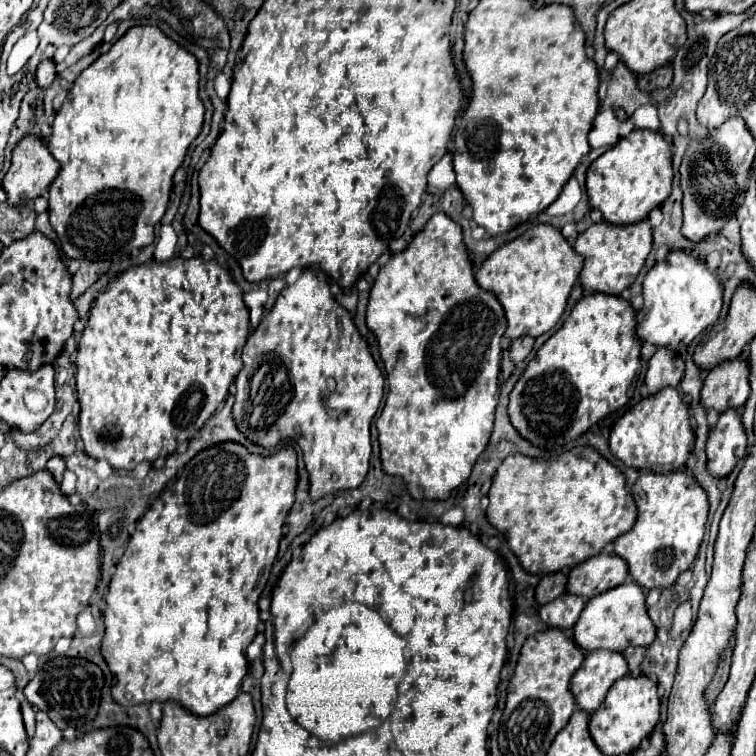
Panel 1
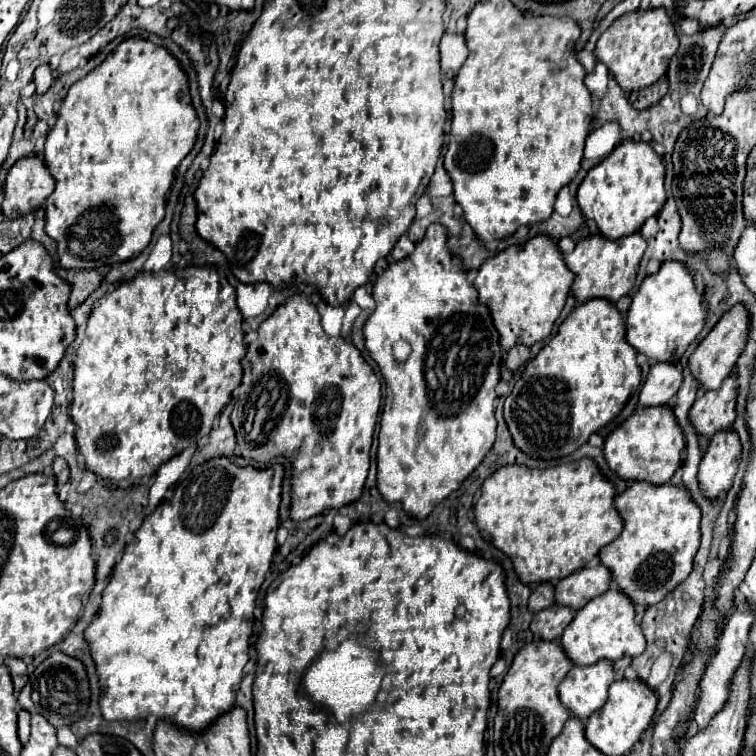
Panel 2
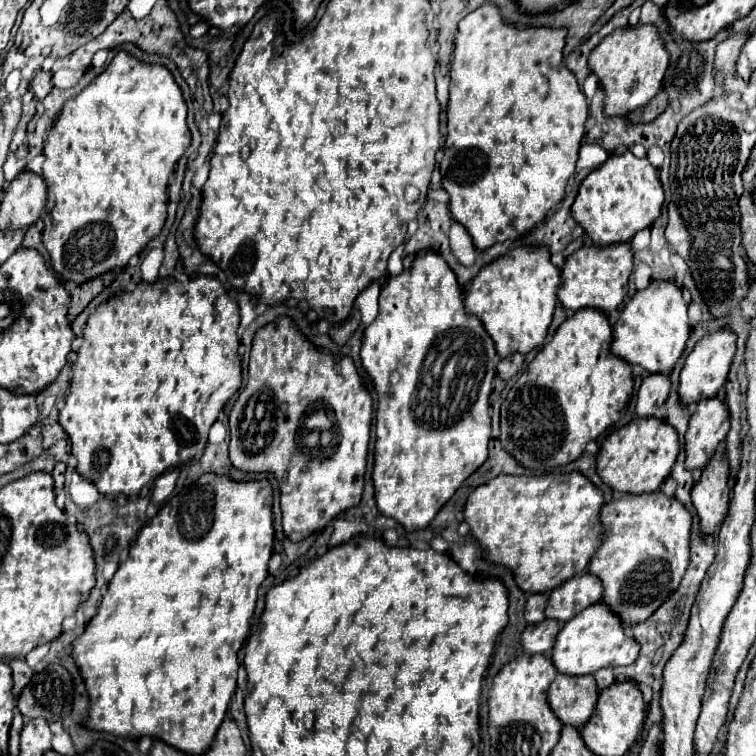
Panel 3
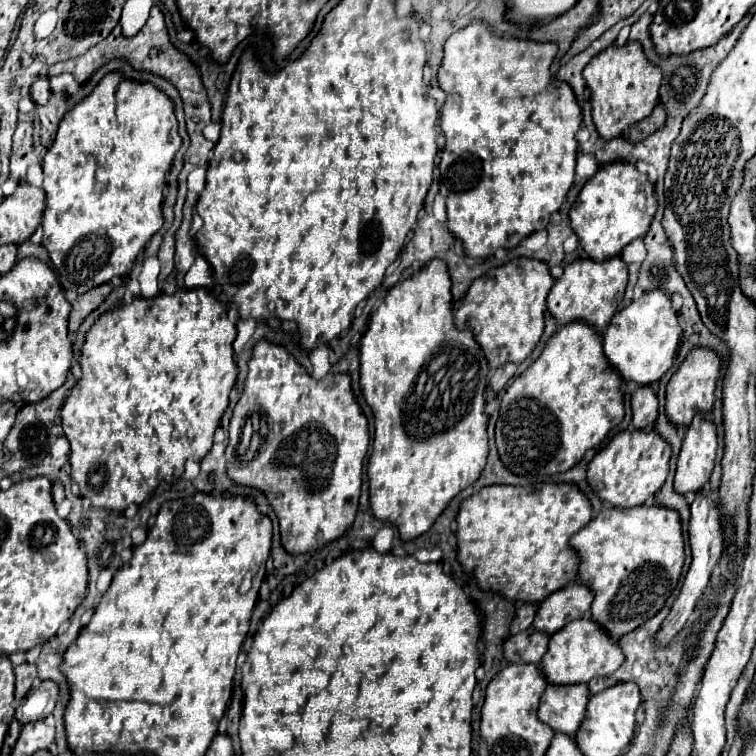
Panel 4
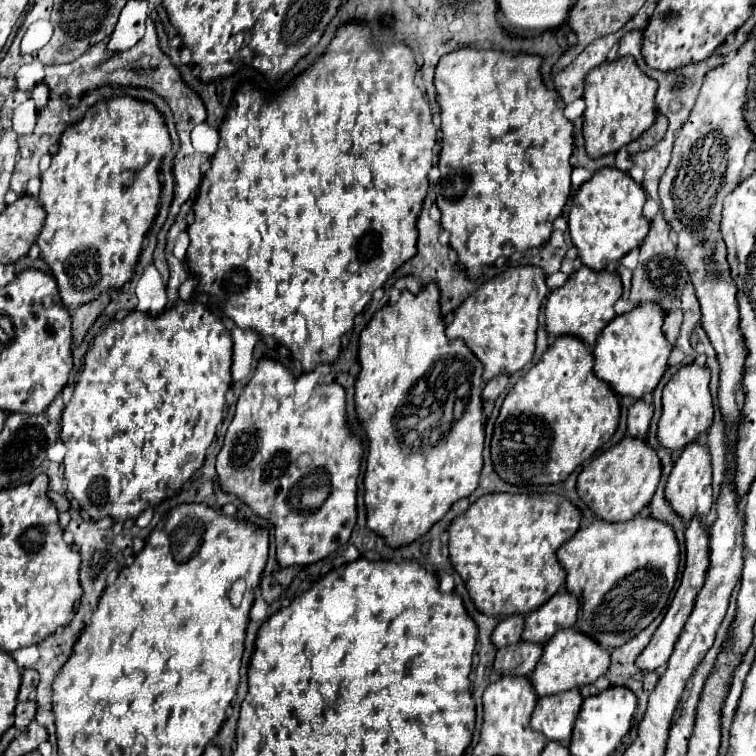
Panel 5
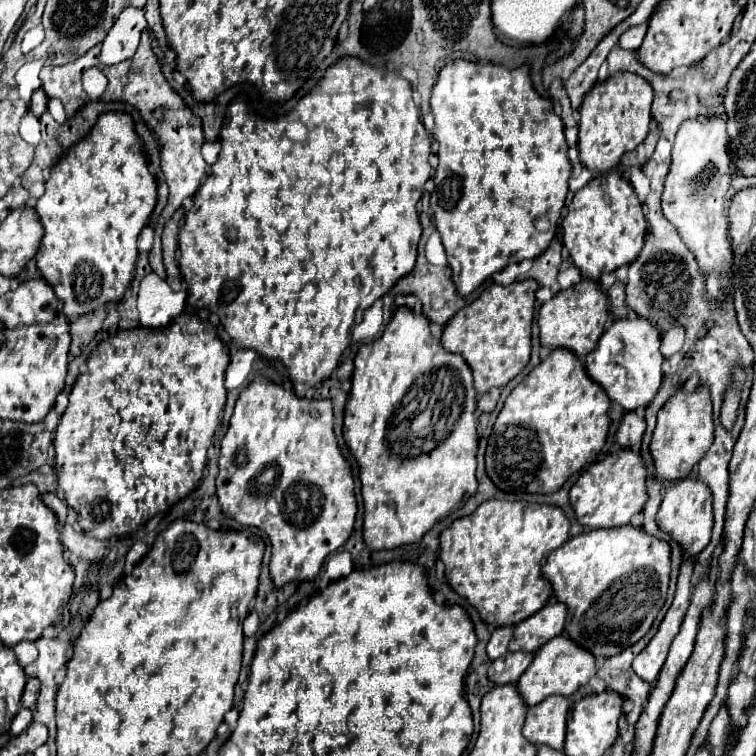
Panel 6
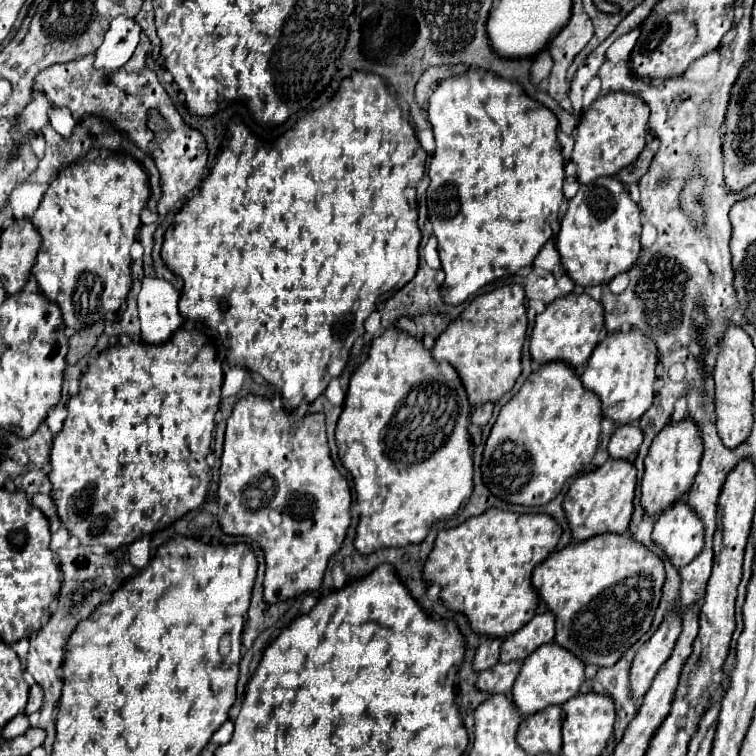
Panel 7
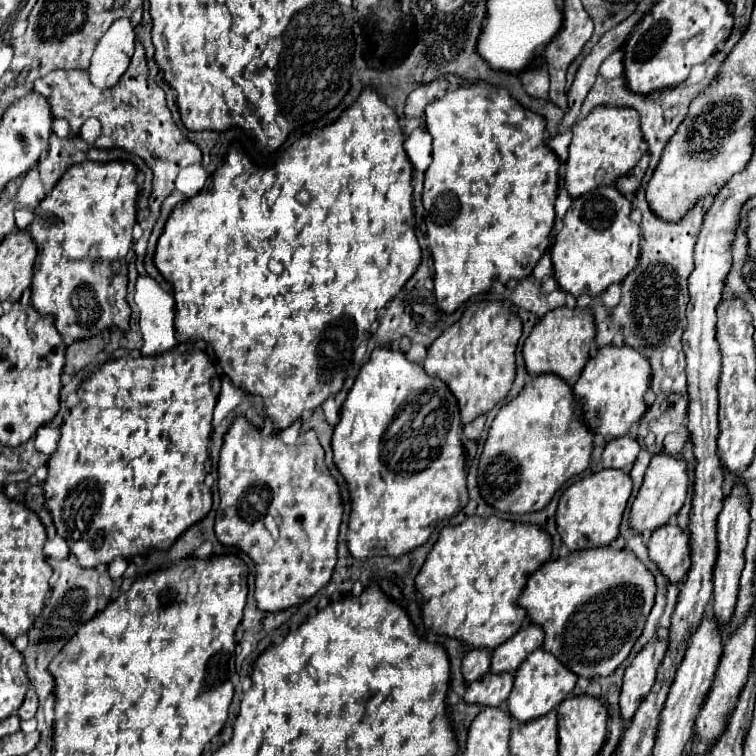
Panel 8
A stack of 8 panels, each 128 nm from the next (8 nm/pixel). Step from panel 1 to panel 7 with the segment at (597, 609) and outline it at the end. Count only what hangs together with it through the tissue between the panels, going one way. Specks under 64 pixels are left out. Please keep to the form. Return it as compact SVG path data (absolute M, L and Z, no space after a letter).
M554 642L536 648L524 660L522 670L514 682L514 688L512 688L514 698L512 700L514 700L516 708L522 714L536 714L536 712L544 710L546 706L564 704L566 700L576 696L580 686L584 684L584 680L586 680L584 668L586 666L584 666L584 662L580 662L580 658L572 658L572 654L568 654L568 650L564 650L562 646L556 646Z

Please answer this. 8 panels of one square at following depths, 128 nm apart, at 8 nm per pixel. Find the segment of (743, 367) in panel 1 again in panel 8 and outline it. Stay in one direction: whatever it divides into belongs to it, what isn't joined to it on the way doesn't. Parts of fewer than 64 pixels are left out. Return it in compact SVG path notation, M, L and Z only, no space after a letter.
M676 522L660 526L660 530L652 532L648 540L650 560L656 562L670 582L680 582L688 574L690 550L690 534L676 526Z

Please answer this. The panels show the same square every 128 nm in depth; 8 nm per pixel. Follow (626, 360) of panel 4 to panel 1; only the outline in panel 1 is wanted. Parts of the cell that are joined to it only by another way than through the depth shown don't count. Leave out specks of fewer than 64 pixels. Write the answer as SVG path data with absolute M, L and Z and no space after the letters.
M672 250L658 262L644 280L644 306L638 312L638 334L642 342L664 346L674 352L684 350L706 328L714 326L722 310L724 286L704 260L694 258L686 250Z

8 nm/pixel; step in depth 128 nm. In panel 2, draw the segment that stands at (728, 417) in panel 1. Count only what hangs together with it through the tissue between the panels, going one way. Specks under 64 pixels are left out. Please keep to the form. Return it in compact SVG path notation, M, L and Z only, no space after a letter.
M724 430L724 434L716 434L716 438L712 438L698 472L700 488L708 498L718 498L732 486L740 456L742 444L734 430Z

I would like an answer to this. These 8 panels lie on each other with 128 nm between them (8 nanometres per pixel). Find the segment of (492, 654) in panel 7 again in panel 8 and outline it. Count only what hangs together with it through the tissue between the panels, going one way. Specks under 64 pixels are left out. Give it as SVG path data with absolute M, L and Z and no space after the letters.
M468 650L464 664L462 664L462 674L466 682L474 682L482 678L490 670L490 650Z

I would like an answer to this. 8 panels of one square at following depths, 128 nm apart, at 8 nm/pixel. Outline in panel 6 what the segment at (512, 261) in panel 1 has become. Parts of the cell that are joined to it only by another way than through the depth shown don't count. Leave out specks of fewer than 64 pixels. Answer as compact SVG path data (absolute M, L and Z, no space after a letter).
M522 280L508 286L488 286L472 304L464 306L452 322L444 326L442 346L448 352L458 352L466 358L474 374L478 394L498 386L504 388L528 364L532 352L532 320L536 304L536 282Z

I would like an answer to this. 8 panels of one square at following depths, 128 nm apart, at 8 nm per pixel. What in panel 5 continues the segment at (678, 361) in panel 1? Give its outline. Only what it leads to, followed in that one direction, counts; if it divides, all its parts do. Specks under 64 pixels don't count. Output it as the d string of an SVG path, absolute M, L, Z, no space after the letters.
M636 400L632 408L628 408L628 434L634 438L646 438L652 414L654 414L654 404Z

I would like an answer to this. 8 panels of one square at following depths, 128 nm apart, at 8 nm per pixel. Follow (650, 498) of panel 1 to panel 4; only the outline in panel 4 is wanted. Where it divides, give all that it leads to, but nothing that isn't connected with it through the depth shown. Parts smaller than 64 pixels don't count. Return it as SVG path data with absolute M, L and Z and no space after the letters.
M660 504L620 510L604 506L584 530L572 536L580 556L580 578L594 590L592 618L618 640L656 614L678 586L684 566L682 522L676 510Z

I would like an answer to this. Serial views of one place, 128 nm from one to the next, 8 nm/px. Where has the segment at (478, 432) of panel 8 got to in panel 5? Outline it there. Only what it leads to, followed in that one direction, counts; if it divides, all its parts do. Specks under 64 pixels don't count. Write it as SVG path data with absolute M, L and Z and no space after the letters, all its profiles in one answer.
M500 374L500 376L492 378L492 380L486 384L484 392L482 392L484 400L492 400L492 402L494 402L494 400L504 392L506 384L508 384L508 374Z

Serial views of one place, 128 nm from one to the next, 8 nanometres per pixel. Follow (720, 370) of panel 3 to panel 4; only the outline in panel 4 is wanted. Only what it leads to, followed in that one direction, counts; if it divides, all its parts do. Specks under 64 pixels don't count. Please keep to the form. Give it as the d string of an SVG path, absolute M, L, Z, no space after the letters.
M702 346L690 350L686 360L680 364L680 368L666 386L666 414L672 424L688 426L696 412L710 412L714 404L716 382L720 378L720 368L722 368L722 356L716 350Z

